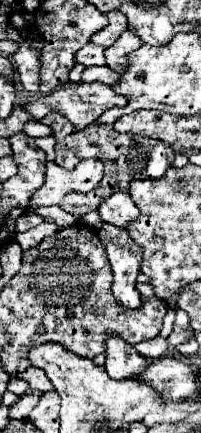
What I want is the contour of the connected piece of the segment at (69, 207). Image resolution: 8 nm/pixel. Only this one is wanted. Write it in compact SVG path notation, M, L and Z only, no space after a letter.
M92 124L84 130L74 130L70 136L66 136L62 142L56 144L56 160L54 162L58 166L72 170L84 158L100 158L104 162L106 170L104 170L104 178L100 180L100 184L92 192L88 192L88 194L68 194L68 196L62 198L60 208L74 214L74 216L82 216L90 210L96 210L98 202L104 200L106 196L110 196L116 190L126 192L132 180L162 178L174 162L174 150L170 150L170 146L164 144L162 140L150 140L150 138L136 136L136 134L120 134L112 126Z

